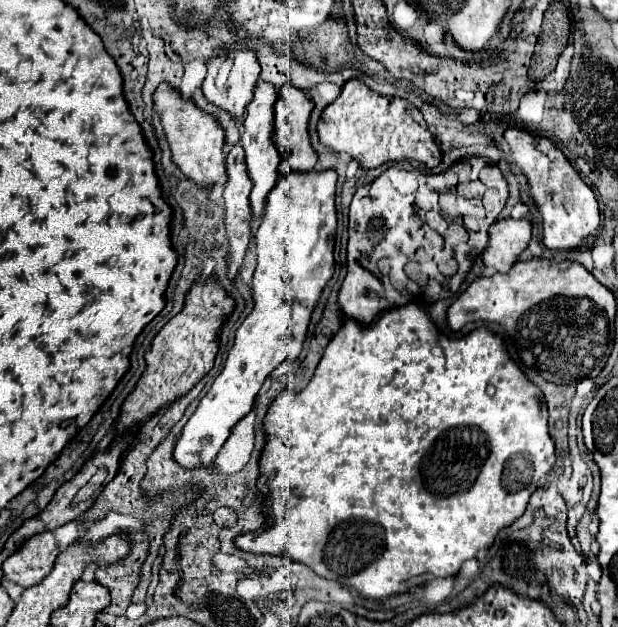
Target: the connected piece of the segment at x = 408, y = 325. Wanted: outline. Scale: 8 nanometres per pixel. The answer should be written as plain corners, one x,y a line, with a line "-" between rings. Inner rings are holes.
415,303
391,309
367,327
355,319
345,319
341,329
329,341
309,385
301,393
293,395
293,399
289,391
283,391
271,405
265,417
265,431
269,433
269,439
261,455
261,471
265,475
267,471
273,471
269,489
275,521
265,527
265,531
237,537
235,545
249,553
289,555
289,559
311,567
317,575
339,581
347,587
355,587
361,595
373,599
405,593
411,587
427,583
435,577
449,577
457,573
463,561
473,559
479,549
489,549
497,533
523,515
531,493
537,489
537,481
555,467
555,443
547,427
547,405
543,393
509,357
503,337
479,327
461,339
449,339
437,329
429,313
-
489,387
495,387
495,391
489,393

